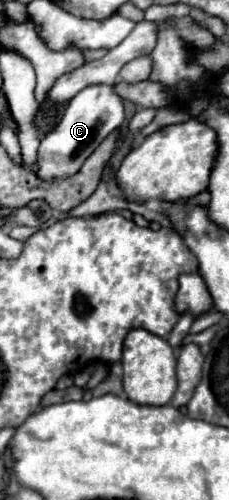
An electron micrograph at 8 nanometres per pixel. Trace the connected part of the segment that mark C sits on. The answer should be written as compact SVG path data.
M97 84L83 88L73 100L69 100L57 126L41 138L37 152L37 178L45 182L55 182L77 174L83 162L99 146L99 142L103 142L113 130L117 130L123 124L123 120L123 102L117 94L113 94L111 86Z

